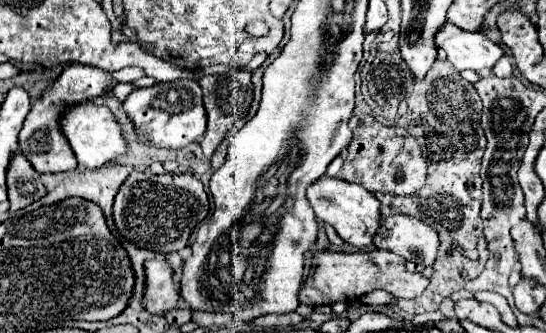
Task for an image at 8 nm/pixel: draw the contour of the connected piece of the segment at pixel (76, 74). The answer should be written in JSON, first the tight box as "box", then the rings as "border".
{"box":[20,65,144,173],"border":[[[68,65],[64,67],[64,71],[60,73],[60,77],[48,85],[42,93],[42,97],[32,105],[26,121],[24,121],[24,127],[22,127],[22,133],[20,133],[20,151],[22,155],[34,165],[34,169],[38,173],[62,173],[62,171],[74,171],[78,161],[76,161],[76,155],[68,143],[68,139],[64,137],[62,133],[62,127],[60,127],[60,117],[64,115],[64,111],[68,107],[74,107],[82,101],[94,101],[96,97],[102,97],[106,95],[108,91],[108,85],[112,81],[120,83],[120,81],[136,81],[140,77],[144,77],[144,69],[142,67],[124,67],[120,71],[104,71],[104,69],[98,69],[98,67],[92,67],[92,65]]]}

